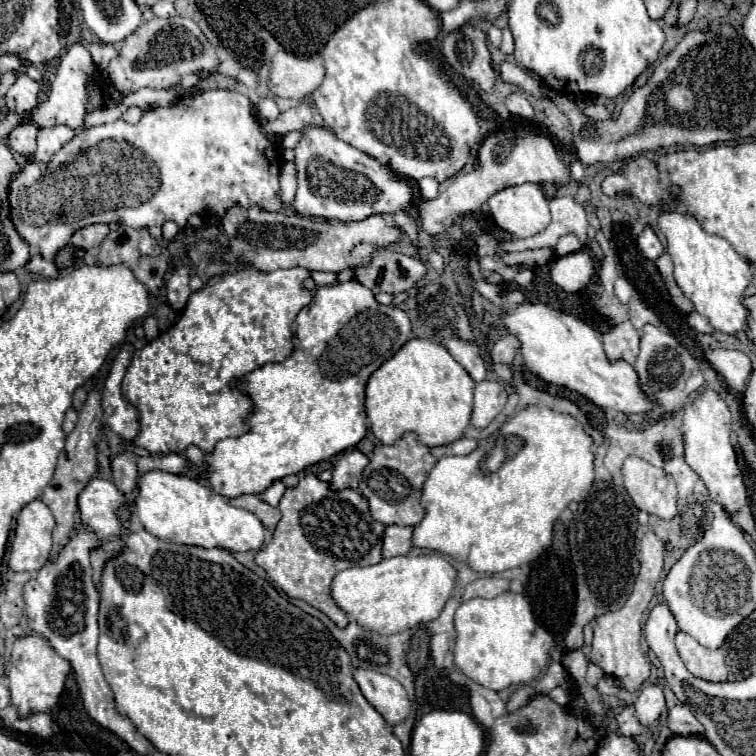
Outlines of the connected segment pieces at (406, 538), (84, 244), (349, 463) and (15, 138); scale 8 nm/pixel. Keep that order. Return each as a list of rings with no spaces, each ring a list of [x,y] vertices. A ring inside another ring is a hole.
[[[388,525],[384,529],[382,537],[382,557],[398,557],[398,555],[408,555],[412,549],[410,543],[412,537],[412,527],[400,527],[400,525]]]
[[[88,225],[84,229],[78,229],[74,235],[72,235],[72,243],[84,251],[92,249],[92,247],[98,247],[106,235],[110,233],[108,225]]]
[[[360,451],[342,453],[336,467],[334,467],[334,471],[332,471],[330,487],[336,489],[336,491],[356,489],[366,465],[368,465],[368,457],[364,453],[360,453]]]
[[[18,125],[10,131],[8,135],[8,145],[14,153],[22,155],[22,157],[32,157],[36,151],[36,135],[38,129],[34,125]]]

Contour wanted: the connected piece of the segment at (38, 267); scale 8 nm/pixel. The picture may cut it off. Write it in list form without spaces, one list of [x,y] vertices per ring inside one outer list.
[[[34,255],[30,259],[30,263],[26,265],[26,269],[30,273],[36,273],[36,275],[42,275],[42,277],[58,277],[58,269],[52,261],[44,261],[40,255]]]

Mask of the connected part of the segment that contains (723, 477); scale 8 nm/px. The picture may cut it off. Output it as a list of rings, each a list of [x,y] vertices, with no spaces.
[[[712,389],[698,393],[698,397],[686,405],[682,415],[682,431],[684,431],[684,459],[700,475],[706,483],[710,499],[720,503],[724,511],[736,513],[748,501],[746,485],[742,479],[742,471],[736,463],[736,453],[730,443],[730,409],[724,397]]]

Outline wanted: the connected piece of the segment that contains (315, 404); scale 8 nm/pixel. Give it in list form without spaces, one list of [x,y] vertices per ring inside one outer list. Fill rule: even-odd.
[[[358,281],[318,287],[312,303],[304,307],[296,317],[294,351],[290,353],[290,357],[280,363],[264,363],[262,367],[238,379],[236,387],[252,401],[252,411],[244,417],[248,431],[240,437],[218,441],[212,453],[204,455],[206,471],[200,477],[210,481],[212,489],[228,499],[246,493],[258,495],[274,481],[286,475],[296,475],[306,467],[330,459],[332,455],[360,443],[366,435],[366,381],[408,341],[410,331],[410,319],[402,309],[376,303],[374,293]]]

